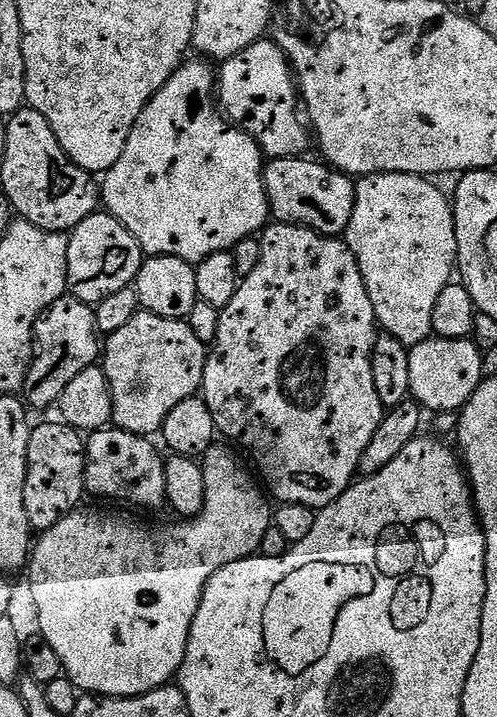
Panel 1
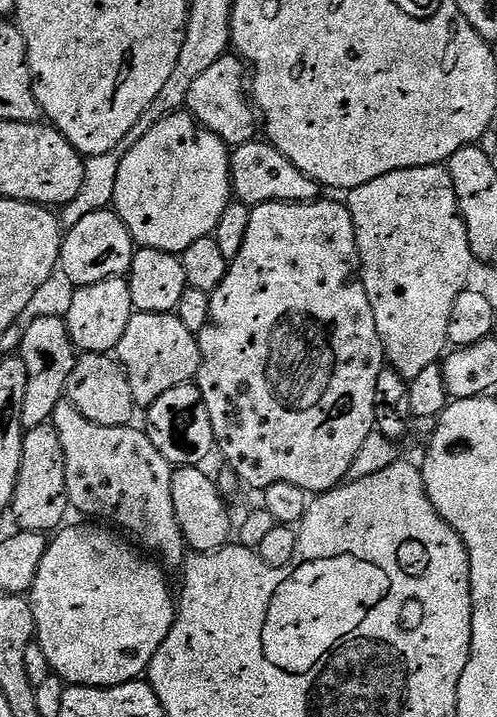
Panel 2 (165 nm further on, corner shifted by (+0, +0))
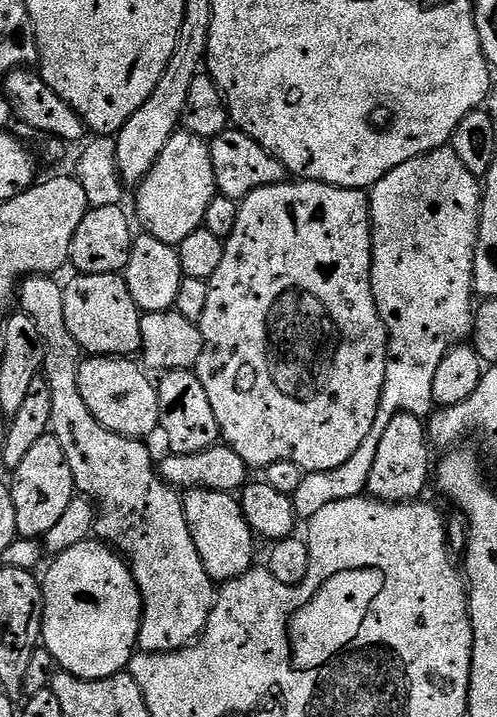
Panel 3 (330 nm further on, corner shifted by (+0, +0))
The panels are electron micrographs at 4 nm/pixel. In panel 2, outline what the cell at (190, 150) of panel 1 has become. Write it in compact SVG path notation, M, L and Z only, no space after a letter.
M181 110L162 118L162 122L158 122L158 126L142 138L142 142L121 155L118 183L114 185L110 204L139 247L183 254L187 248L194 246L194 242L198 242L198 238L215 233L222 214L233 200L229 145L218 138L218 134L203 128L187 111Z

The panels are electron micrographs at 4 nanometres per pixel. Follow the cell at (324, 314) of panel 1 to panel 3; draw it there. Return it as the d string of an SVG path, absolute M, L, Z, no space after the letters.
M297 179L295 182L285 182L254 190L247 198L239 201L239 206L238 222L234 222L234 230L224 241L222 262L219 263L218 270L214 270L212 277L207 280L206 310L202 310L202 318L198 321L198 340L202 347L200 348L200 359L194 365L195 374L206 390L206 398L210 398L210 407L214 409L214 418L218 418L223 443L232 448L234 454L238 454L238 458L242 458L242 462L247 464L249 469L263 470L274 462L294 462L294 466L298 466L306 474L334 470L338 466L342 466L342 462L346 462L346 458L354 458L354 450L358 450L358 446L362 446L362 442L366 442L366 438L374 426L374 418L378 414L378 406L382 398L382 386L386 382L388 331L385 330L382 318L378 314L378 306L374 302L374 294L372 293L372 221L370 219L369 197L358 188L337 188L334 184L319 184L313 180Z

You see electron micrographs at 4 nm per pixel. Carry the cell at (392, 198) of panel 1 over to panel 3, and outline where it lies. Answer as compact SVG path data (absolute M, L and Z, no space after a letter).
M448 146L436 148L433 152L427 152L424 156L419 156L413 160L402 162L394 170L390 170L386 173L377 184L372 185L370 189L370 219L372 221L372 293L374 294L374 302L378 306L378 314L382 318L385 330L388 331L386 382L382 386L382 398L380 399L380 405L378 406L378 414L374 418L374 426L370 430L366 442L362 442L362 446L358 446L358 450L354 450L354 458L346 458L346 462L342 462L342 466L338 466L334 470L307 473L302 478L300 485L298 485L298 490L294 490L294 494L291 496L292 508L301 521L307 522L311 520L314 514L318 514L318 510L322 510L325 506L330 506L330 502L342 502L342 498L354 498L355 496L365 495L368 479L370 478L370 470L374 467L374 458L376 457L376 451L378 450L378 442L382 438L382 433L386 431L386 426L390 426L390 418L394 418L400 412L424 418L433 411L434 401L432 399L432 390L434 388L434 373L438 370L438 362L442 362L442 358L447 354L449 348L461 343L461 341L469 335L470 321L474 315L472 270L474 268L474 254L476 253L476 235L480 229L481 199L481 181L474 174L470 174L470 172L466 170L466 166L462 166L462 162L458 162L458 154L454 154L451 147Z

